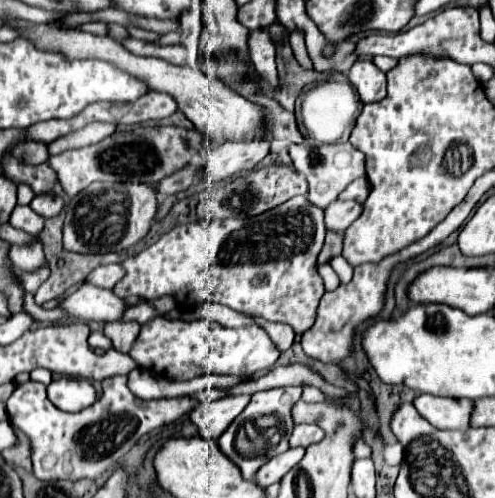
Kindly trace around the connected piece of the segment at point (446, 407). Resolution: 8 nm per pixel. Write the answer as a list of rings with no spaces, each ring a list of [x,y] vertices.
[[[420,394],[414,400],[414,406],[432,426],[436,426],[440,430],[466,430],[466,428],[470,428],[470,412],[474,410],[472,400]]]

